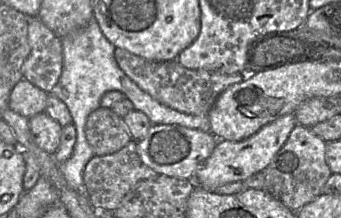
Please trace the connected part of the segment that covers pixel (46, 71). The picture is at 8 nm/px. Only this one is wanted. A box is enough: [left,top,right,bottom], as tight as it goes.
[22,18,62,94]

